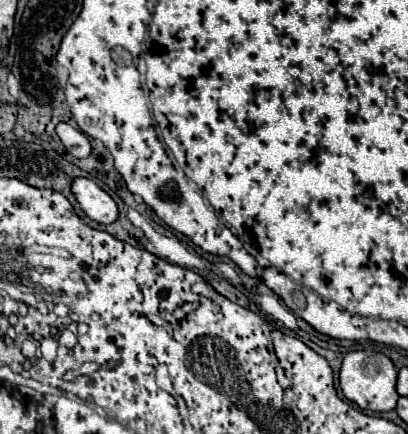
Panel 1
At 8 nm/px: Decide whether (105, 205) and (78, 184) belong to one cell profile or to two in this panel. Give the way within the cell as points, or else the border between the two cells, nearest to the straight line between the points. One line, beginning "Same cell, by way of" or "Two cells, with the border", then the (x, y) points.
Same cell, by way of (93, 204)

